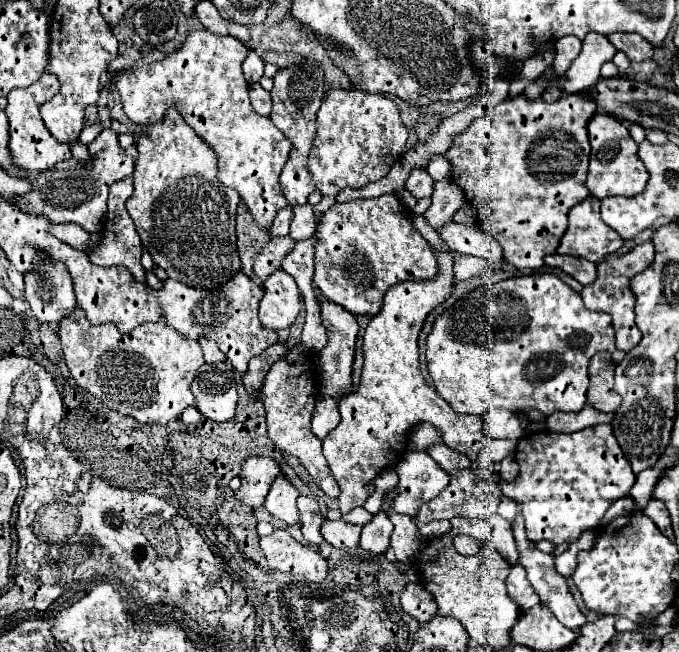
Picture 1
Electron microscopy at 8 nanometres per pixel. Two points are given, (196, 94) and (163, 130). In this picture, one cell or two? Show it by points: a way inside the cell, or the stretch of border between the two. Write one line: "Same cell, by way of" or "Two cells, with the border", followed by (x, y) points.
Two cells, with the border (140, 127), (161, 121), (164, 113), (170, 107), (175, 107), (184, 118), (184, 121), (214, 150), (217, 157), (217, 176), (223, 183)

